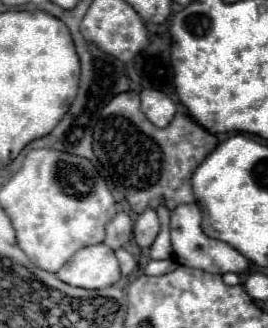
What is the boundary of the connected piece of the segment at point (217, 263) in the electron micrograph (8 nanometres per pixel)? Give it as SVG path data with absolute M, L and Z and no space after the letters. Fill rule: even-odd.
M196 203L190 205L180 205L176 207L176 211L172 211L170 215L170 235L172 235L172 249L174 249L174 261L178 265L184 267L192 267L192 269L202 269L208 273L216 273L216 275L224 275L224 273L236 273L236 275L244 275L250 271L250 261L240 255L236 249L232 249L228 243L218 241L218 239L210 239L208 235L204 235L202 227L200 227L200 209Z

